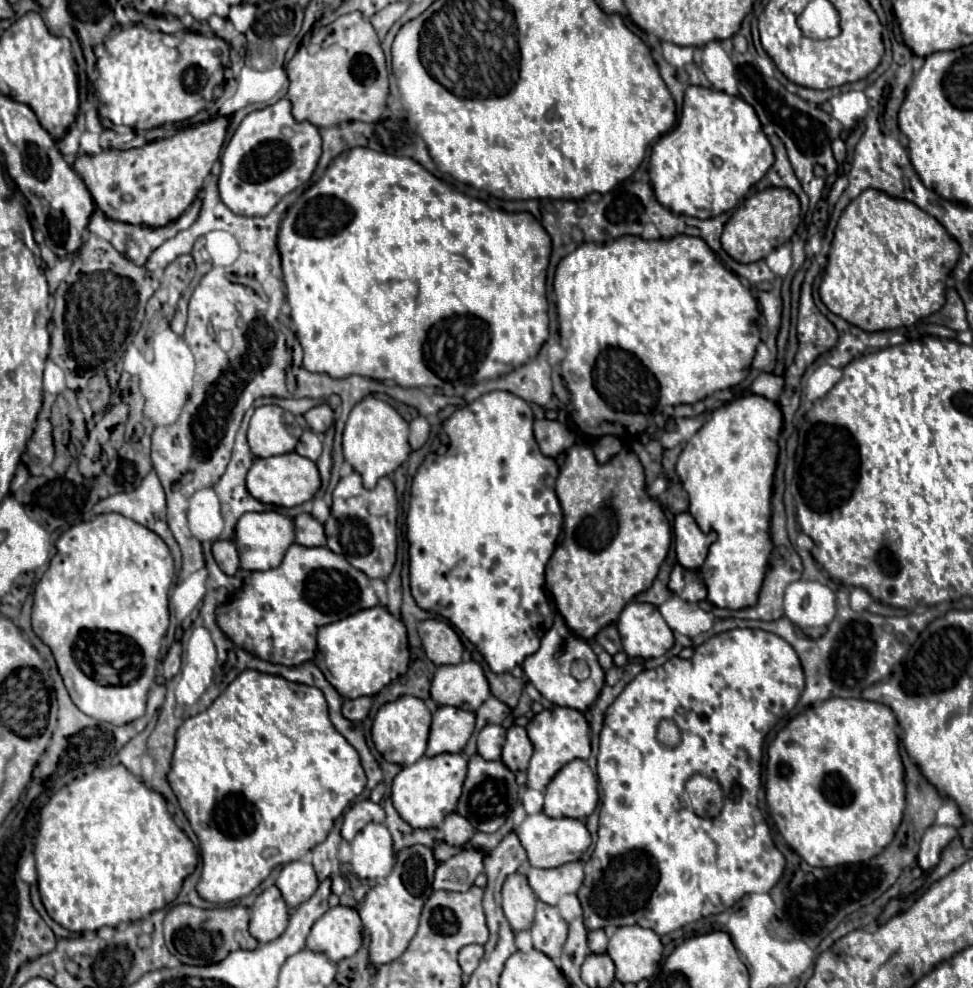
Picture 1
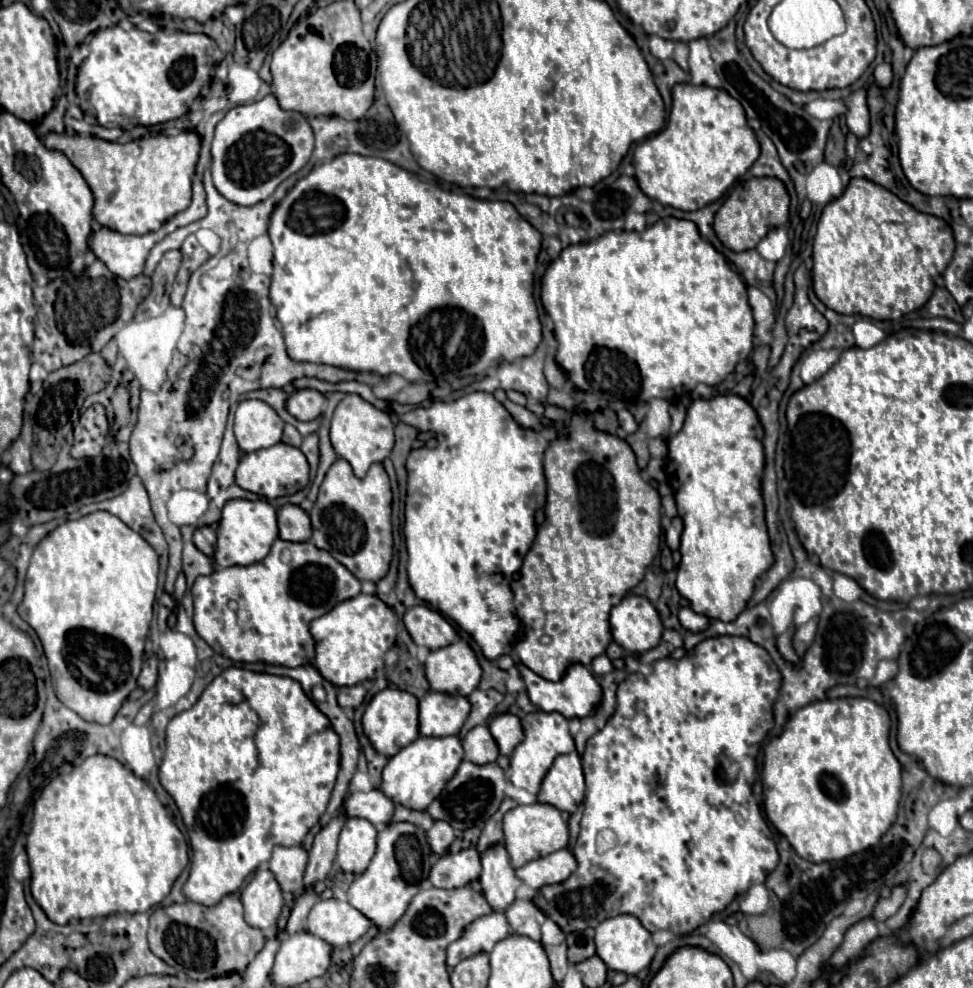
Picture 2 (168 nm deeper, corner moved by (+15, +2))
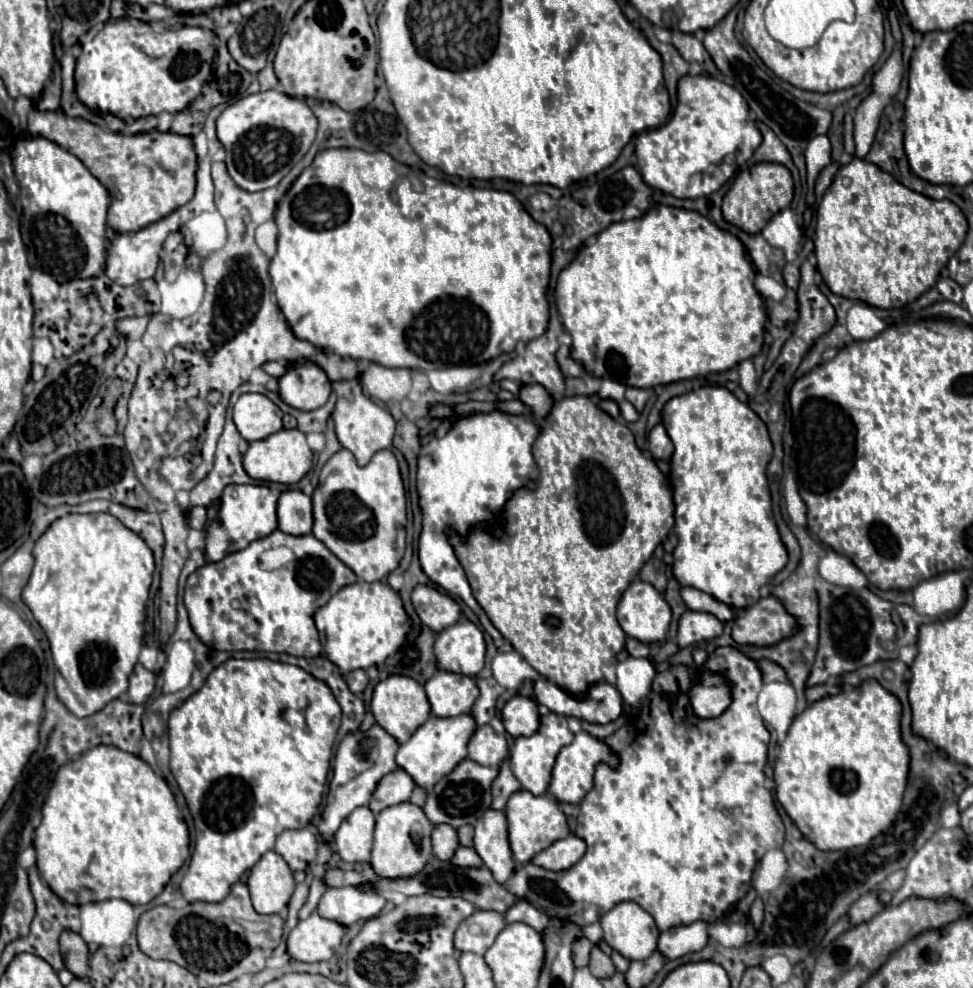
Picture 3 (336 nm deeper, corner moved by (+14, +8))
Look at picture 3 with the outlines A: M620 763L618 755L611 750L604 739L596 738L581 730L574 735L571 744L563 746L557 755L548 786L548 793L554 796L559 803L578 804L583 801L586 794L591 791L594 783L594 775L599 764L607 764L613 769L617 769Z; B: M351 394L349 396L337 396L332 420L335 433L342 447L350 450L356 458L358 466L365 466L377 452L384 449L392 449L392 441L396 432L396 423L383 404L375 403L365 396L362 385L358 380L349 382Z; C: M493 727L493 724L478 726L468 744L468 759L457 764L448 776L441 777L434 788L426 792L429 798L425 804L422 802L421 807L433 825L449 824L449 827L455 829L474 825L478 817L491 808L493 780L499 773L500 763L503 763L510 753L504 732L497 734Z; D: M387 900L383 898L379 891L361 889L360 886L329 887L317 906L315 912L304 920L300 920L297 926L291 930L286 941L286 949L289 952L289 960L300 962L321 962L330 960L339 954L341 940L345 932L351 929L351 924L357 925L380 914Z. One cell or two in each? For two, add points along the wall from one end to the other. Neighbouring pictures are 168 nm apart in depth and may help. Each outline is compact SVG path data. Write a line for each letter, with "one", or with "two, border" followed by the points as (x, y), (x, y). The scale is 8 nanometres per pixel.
A: one
B: one
C: two, border (468, 759), (473, 759), (478, 763), (498, 769)
D: two, border (315, 911), (328, 919), (334, 919), (343, 923), (348, 928)

